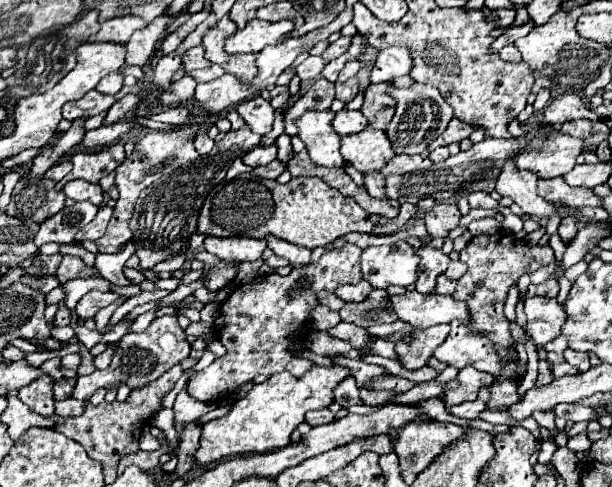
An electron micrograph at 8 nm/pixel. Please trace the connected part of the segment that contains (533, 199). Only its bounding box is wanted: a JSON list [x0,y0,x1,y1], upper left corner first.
[496,160,594,226]

